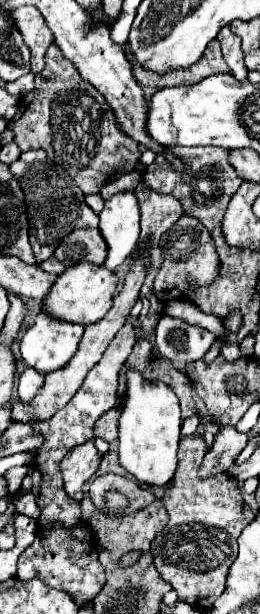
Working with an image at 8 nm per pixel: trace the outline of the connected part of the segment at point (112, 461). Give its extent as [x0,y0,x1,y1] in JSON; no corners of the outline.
[85,452,128,491]

